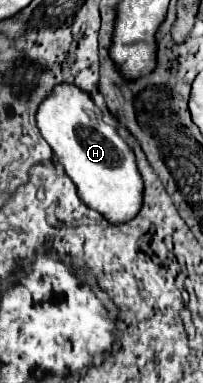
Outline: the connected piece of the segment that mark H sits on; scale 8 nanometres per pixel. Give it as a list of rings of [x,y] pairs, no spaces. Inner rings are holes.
[[[71,85],[55,87],[53,95],[41,103],[37,111],[37,127],[51,145],[65,173],[75,183],[79,199],[105,215],[113,225],[127,223],[137,217],[143,205],[143,179],[135,165],[131,147],[119,137],[115,127],[99,121],[101,111],[85,91]]]

